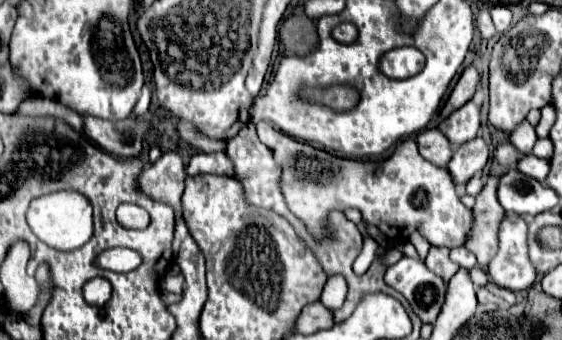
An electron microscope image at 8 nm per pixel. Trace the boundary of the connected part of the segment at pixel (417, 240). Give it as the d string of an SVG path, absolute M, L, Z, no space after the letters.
M416 231L410 235L410 243L416 247L416 251L418 251L420 259L424 259L424 257L426 257L426 253L428 253L428 249L430 249L430 243L428 243L420 233L416 233Z

